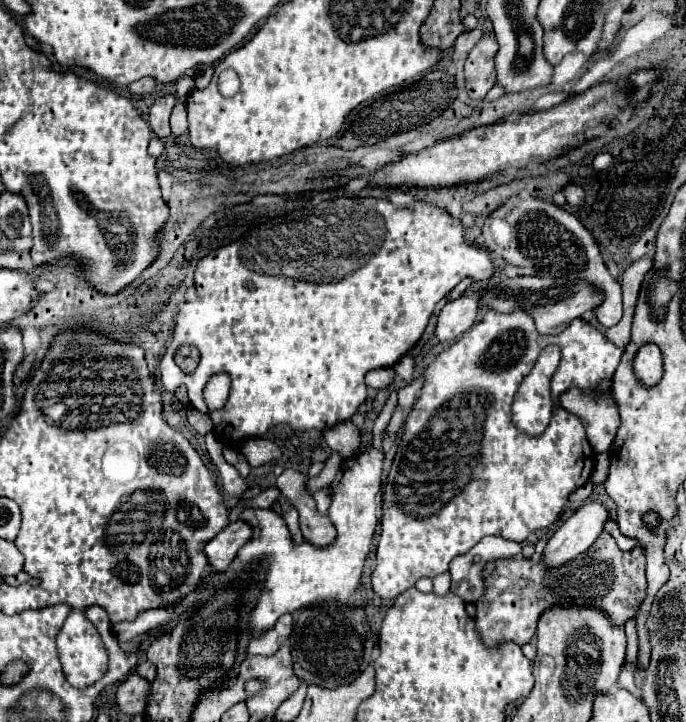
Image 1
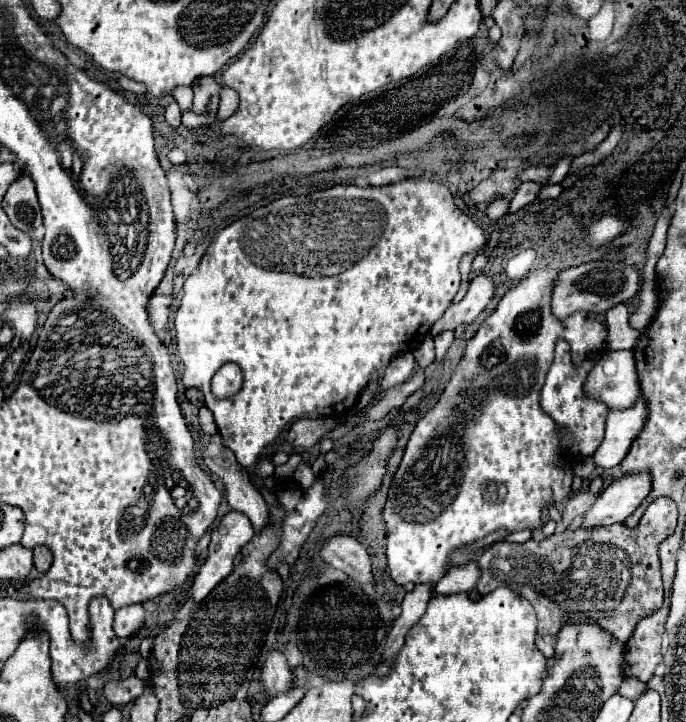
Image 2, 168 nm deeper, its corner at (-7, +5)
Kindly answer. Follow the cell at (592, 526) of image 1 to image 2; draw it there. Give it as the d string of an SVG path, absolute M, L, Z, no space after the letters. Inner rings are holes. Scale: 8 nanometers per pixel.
M650 471L620 475L616 481L610 483L610 487L606 487L598 495L596 503L586 513L582 525L594 527L594 525L622 523L648 497L650 483L652 483Z

